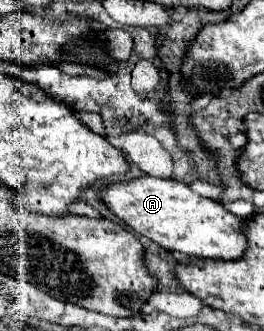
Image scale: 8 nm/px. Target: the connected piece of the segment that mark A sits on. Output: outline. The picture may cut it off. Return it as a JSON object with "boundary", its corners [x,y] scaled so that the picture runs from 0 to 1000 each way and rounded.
{"boundary":[[[530,535],[439,559],[409,559],[386,583],[394,613],[424,644],[439,644],[455,662],[470,662],[515,704],[576,722],[606,746],[636,758],[705,764],[720,776],[750,782],[848,782],[848,789],[894,789],[932,764],[932,710],[917,698],[924,662],[894,656],[886,644],[856,637],[833,607],[765,595],[735,583],[705,553],[667,541],[598,541],[598,535]]]}

